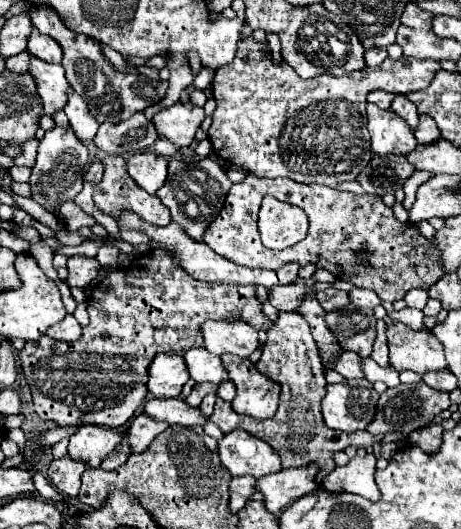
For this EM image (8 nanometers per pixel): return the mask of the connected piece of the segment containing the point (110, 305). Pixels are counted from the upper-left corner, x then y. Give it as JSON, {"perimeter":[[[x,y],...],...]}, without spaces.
{"perimeter":[[[153,249],[133,259],[127,267],[123,269],[117,267],[113,273],[101,279],[101,283],[97,283],[91,293],[87,311],[91,323],[83,329],[79,341],[63,343],[43,335],[39,341],[27,341],[25,349],[19,351],[19,361],[23,367],[23,375],[31,387],[37,415],[43,421],[55,421],[59,427],[79,427],[69,437],[69,457],[75,461],[83,461],[87,463],[87,467],[93,469],[97,469],[101,461],[121,441],[121,433],[117,431],[117,427],[125,425],[129,417],[145,403],[149,393],[147,391],[149,365],[157,353],[173,351],[177,355],[183,355],[185,351],[197,347],[197,343],[203,343],[201,323],[207,319],[217,321],[241,319],[253,325],[257,331],[261,329],[269,331],[269,325],[273,325],[273,321],[269,321],[263,315],[263,307],[257,299],[255,287],[195,281],[183,269],[173,265],[173,259],[163,249]]]}

